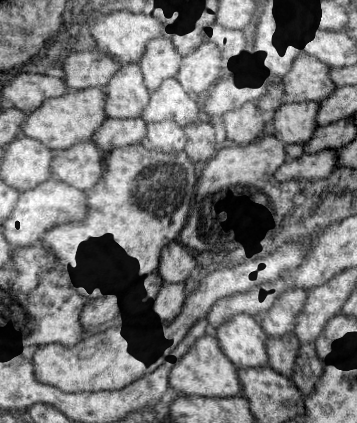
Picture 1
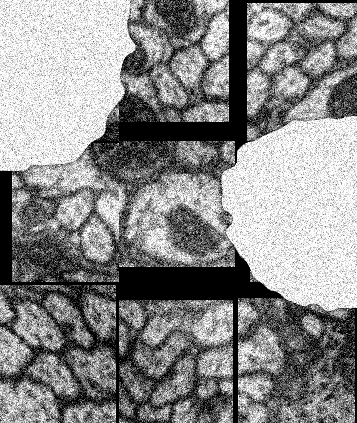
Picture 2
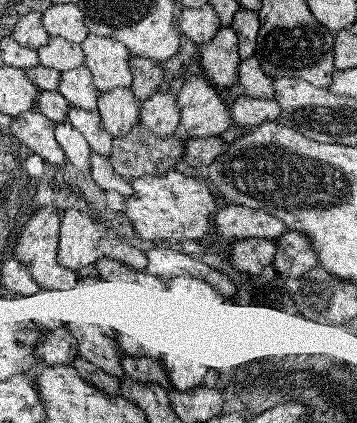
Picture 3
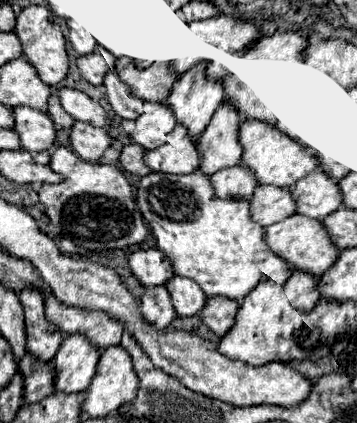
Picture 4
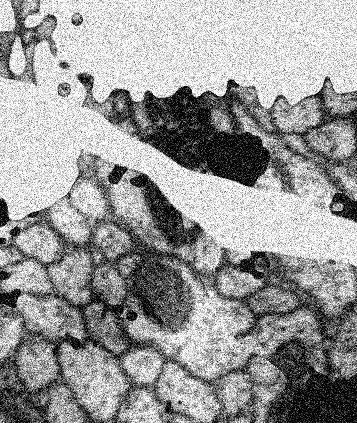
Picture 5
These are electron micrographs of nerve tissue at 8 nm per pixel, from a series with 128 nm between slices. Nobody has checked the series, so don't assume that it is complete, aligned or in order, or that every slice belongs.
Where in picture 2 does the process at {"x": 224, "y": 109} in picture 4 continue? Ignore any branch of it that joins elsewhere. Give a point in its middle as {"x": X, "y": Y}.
{"x": 181, "y": 11}

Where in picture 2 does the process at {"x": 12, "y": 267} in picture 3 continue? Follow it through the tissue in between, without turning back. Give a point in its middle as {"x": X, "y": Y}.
{"x": 257, "y": 388}

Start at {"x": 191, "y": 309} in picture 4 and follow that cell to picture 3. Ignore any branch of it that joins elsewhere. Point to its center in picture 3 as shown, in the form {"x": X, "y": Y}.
{"x": 294, "y": 257}

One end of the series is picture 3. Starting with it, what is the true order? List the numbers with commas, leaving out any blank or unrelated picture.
3, 2, 5, 1, 4

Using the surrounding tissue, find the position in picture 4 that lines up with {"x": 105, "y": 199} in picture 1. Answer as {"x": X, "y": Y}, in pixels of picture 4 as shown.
{"x": 265, "y": 230}

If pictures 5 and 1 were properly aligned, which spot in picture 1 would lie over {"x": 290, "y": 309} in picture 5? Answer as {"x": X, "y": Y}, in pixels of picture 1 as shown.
{"x": 68, "y": 322}

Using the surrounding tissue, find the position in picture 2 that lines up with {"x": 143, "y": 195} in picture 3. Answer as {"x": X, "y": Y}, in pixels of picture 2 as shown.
{"x": 202, "y": 209}

